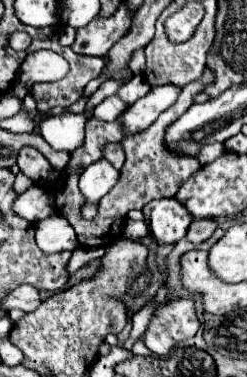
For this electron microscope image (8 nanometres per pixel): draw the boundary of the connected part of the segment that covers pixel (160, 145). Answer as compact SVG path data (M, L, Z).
M207 67L205 73L193 81L191 85L185 85L181 89L181 95L177 97L177 101L159 115L159 119L155 121L155 125L151 125L151 129L125 139L125 155L127 161L121 169L121 177L119 183L99 201L97 205L97 215L93 219L83 219L81 217L81 207L83 207L83 195L77 187L77 175L67 175L65 179L61 177L57 181L57 205L59 205L59 213L69 221L69 225L73 225L75 233L77 233L77 241L79 245L85 247L103 247L103 245L111 245L121 237L121 227L123 227L123 219L127 217L127 213L131 209L143 209L149 201L153 199L163 199L163 197L175 197L175 193L179 191L179 185L183 185L183 181L187 181L187 177L191 177L191 173L195 173L195 169L201 169L201 163L197 161L197 157L191 155L179 155L173 153L167 143L165 143L165 131L171 123L175 123L191 105L197 93L201 93L207 85L211 85L211 81L215 81L215 73Z

